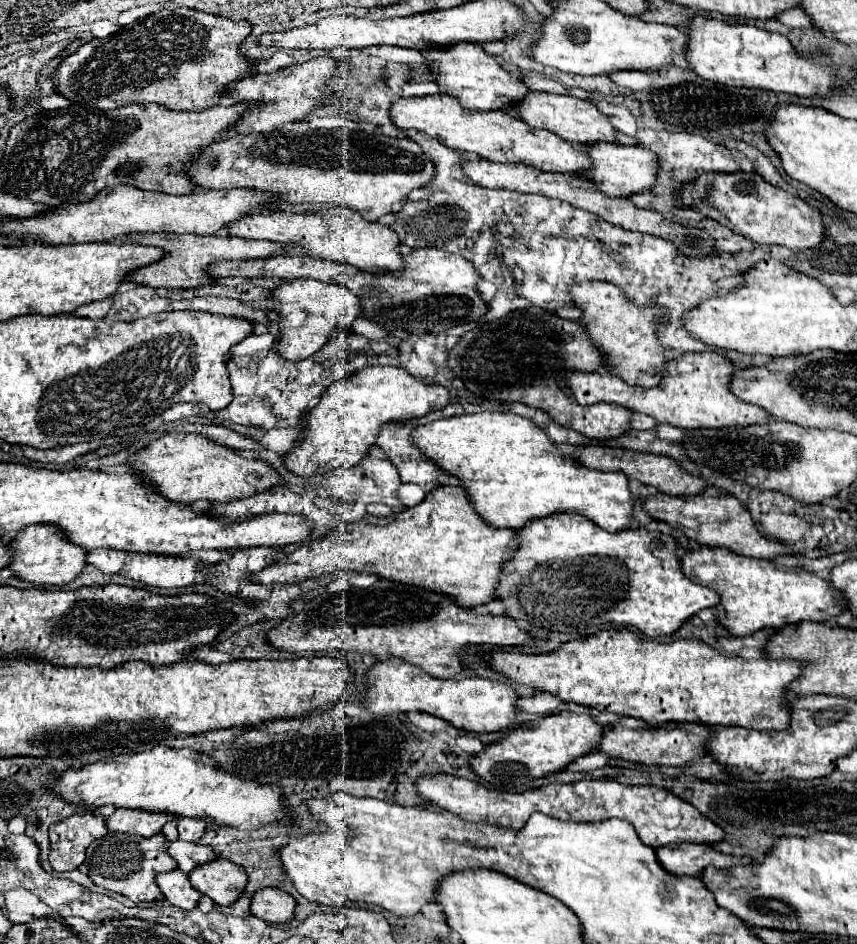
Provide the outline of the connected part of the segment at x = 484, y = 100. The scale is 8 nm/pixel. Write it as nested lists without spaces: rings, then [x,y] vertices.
[[[478,43],[454,45],[454,49],[426,49],[422,51],[422,55],[430,61],[434,81],[440,85],[440,89],[448,95],[458,97],[468,109],[510,109],[528,93],[532,93],[532,89],[520,79],[520,71],[504,69],[500,61]]]

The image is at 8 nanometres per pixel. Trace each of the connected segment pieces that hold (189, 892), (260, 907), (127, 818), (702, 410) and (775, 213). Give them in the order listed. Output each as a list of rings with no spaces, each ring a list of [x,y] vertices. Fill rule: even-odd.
[[[174,869],[170,873],[160,873],[156,877],[156,883],[160,887],[160,891],[164,893],[164,897],[180,907],[180,909],[194,909],[198,899],[200,899],[200,893],[190,885],[190,879],[186,873],[182,873],[180,869]]]
[[[260,889],[252,895],[250,913],[272,925],[282,925],[294,917],[294,907],[296,901],[290,893],[280,889]]]
[[[116,809],[106,819],[106,825],[114,833],[152,837],[154,833],[160,833],[172,817],[174,815],[170,813],[146,813],[144,809]]]
[[[708,351],[708,353],[684,353],[682,357],[668,361],[660,385],[650,389],[628,385],[624,379],[610,375],[608,371],[570,373],[568,381],[570,381],[570,387],[574,389],[574,397],[578,397],[578,403],[582,405],[616,403],[616,405],[628,407],[630,411],[646,413],[656,421],[670,423],[674,427],[726,429],[726,427],[770,423],[770,415],[764,409],[732,395],[730,383],[736,371],[738,371],[736,365],[728,357],[716,351]]]
[[[702,173],[702,177],[698,177],[698,181],[694,181],[686,193],[682,193],[682,203],[764,245],[784,245],[794,251],[804,251],[822,245],[826,237],[822,213],[816,207],[788,191],[770,185],[758,173]],[[702,189],[708,189],[704,199]]]

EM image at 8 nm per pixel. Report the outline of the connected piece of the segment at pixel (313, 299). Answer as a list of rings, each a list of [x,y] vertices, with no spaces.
[[[296,279],[286,281],[280,285],[272,297],[280,303],[276,307],[276,313],[280,317],[280,341],[276,343],[278,353],[290,361],[302,361],[320,351],[330,337],[338,335],[340,331],[346,331],[348,325],[352,325],[356,319],[362,317],[364,303],[358,295],[350,293],[346,287],[338,283],[324,283],[316,279]]]

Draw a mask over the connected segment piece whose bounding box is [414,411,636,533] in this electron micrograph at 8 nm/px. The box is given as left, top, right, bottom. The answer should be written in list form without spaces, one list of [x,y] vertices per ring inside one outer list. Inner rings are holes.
[[[482,411],[472,415],[440,419],[414,429],[414,441],[426,457],[430,457],[450,475],[462,479],[462,487],[468,491],[474,509],[494,527],[520,529],[530,521],[560,511],[580,513],[610,533],[620,533],[632,525],[636,497],[630,491],[628,477],[624,477],[624,473],[620,471],[606,473],[574,461],[574,457],[568,457],[562,451],[558,451],[558,445],[546,435],[546,431],[528,417],[520,417],[516,413]]]

